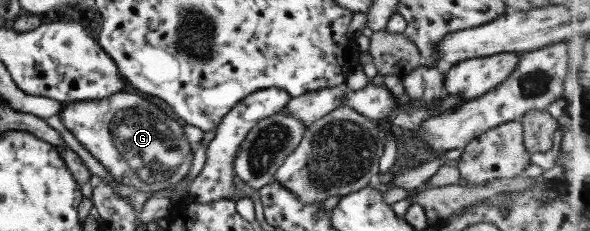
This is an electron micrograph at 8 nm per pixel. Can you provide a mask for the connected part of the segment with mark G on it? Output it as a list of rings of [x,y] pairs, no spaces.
[[[120,90],[104,99],[62,103],[57,115],[64,128],[99,164],[104,166],[112,179],[121,182],[132,191],[149,192],[174,187],[176,182],[189,173],[193,151],[184,140],[183,127],[165,115],[156,105],[137,94]]]

